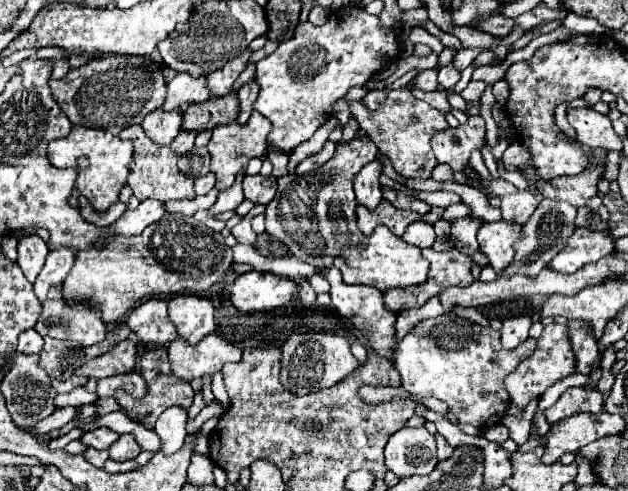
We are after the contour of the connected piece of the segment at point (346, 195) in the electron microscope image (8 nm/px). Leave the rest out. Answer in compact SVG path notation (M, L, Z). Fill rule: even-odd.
M355 138L349 144L339 142L333 158L319 170L307 174L287 174L277 180L277 194L265 206L265 230L279 238L293 256L317 268L331 268L333 256L345 248L365 244L365 236L357 228L353 176L377 156L377 146L367 138Z

